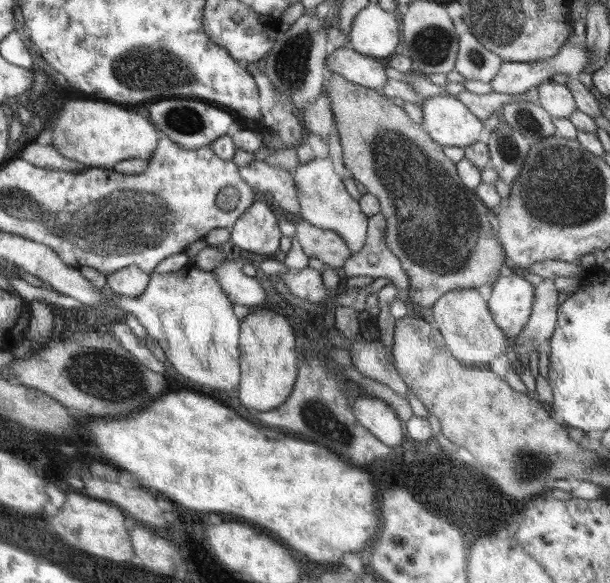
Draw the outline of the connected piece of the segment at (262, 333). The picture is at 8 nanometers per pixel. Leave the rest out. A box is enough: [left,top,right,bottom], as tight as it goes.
[239,307,297,412]

